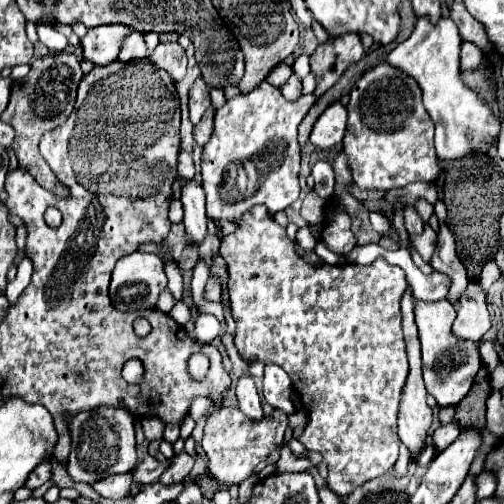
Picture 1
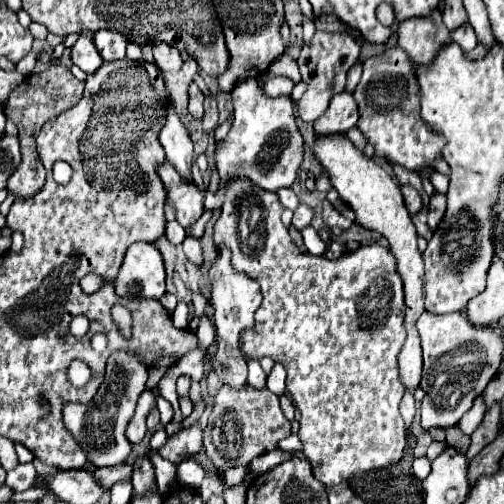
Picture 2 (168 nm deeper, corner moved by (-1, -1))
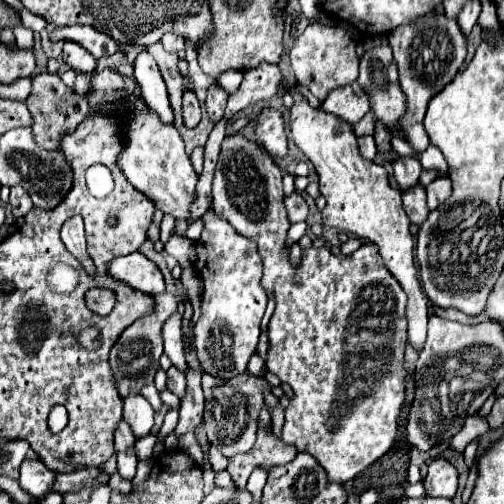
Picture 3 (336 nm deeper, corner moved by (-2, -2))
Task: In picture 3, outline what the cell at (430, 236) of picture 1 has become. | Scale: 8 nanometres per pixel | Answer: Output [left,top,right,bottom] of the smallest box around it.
[402,184,428,224]

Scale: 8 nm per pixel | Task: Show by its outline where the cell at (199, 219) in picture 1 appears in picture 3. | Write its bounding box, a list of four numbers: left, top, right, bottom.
[134,50,174,124]

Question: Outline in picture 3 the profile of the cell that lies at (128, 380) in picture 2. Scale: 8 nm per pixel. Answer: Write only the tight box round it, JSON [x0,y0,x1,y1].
[110,292,178,398]

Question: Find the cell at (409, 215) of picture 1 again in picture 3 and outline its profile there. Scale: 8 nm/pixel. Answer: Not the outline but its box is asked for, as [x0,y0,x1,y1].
[392,156,422,190]

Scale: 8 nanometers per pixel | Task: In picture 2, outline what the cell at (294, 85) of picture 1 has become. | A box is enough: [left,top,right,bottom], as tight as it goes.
[259,73,293,97]

